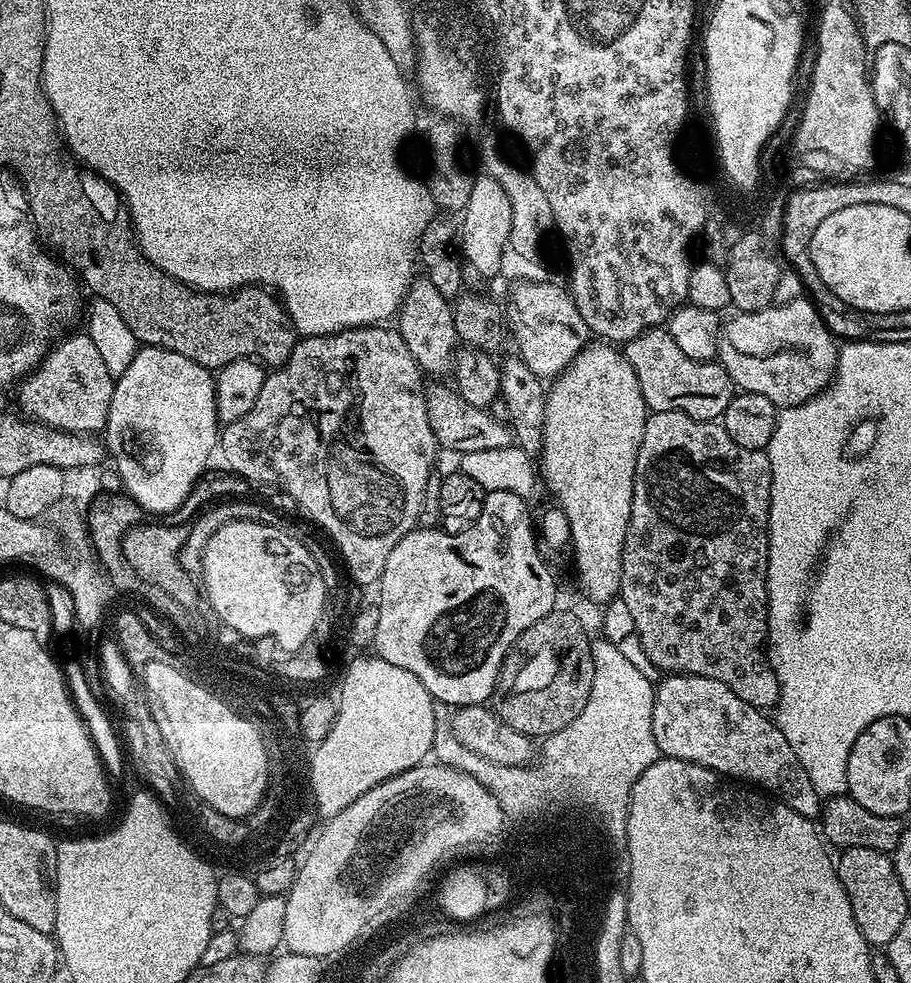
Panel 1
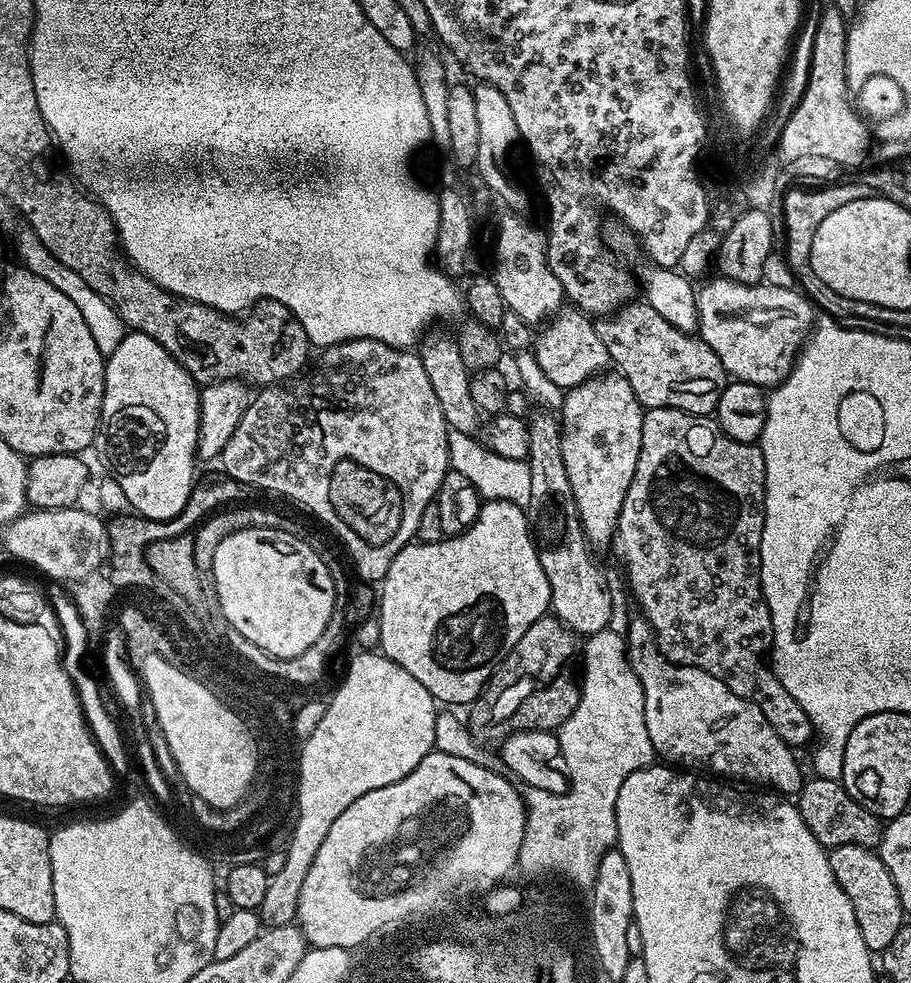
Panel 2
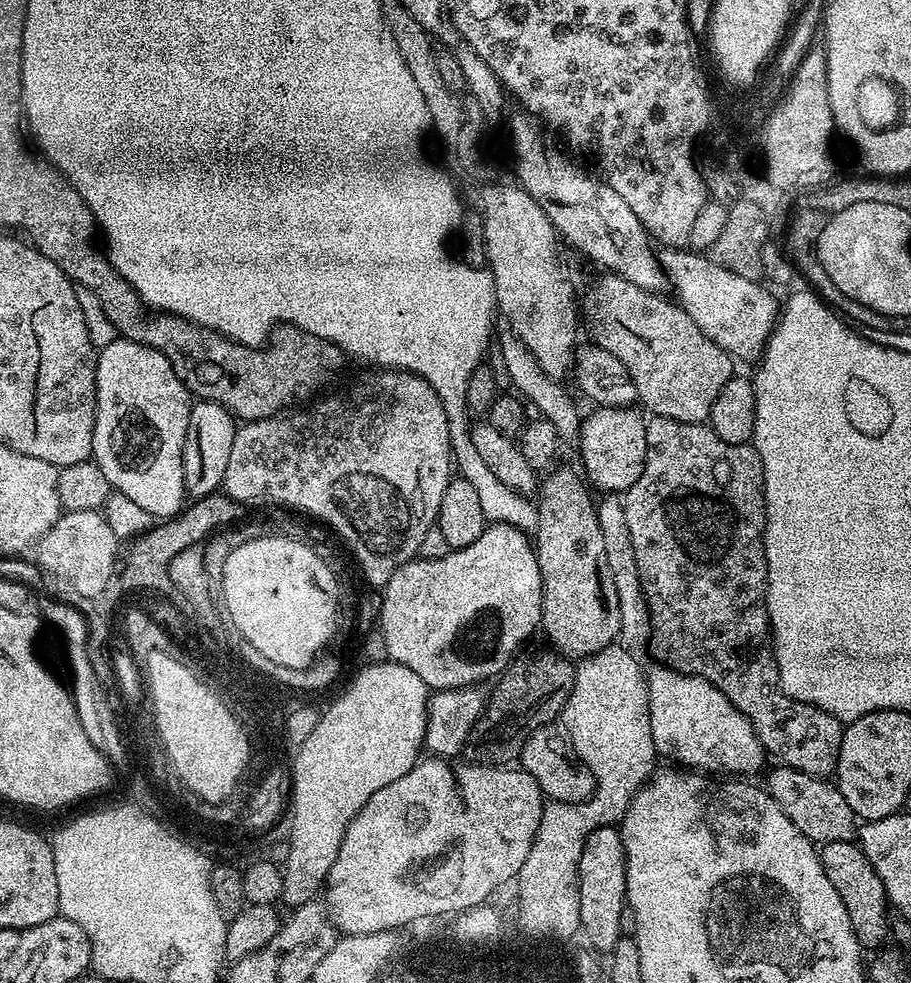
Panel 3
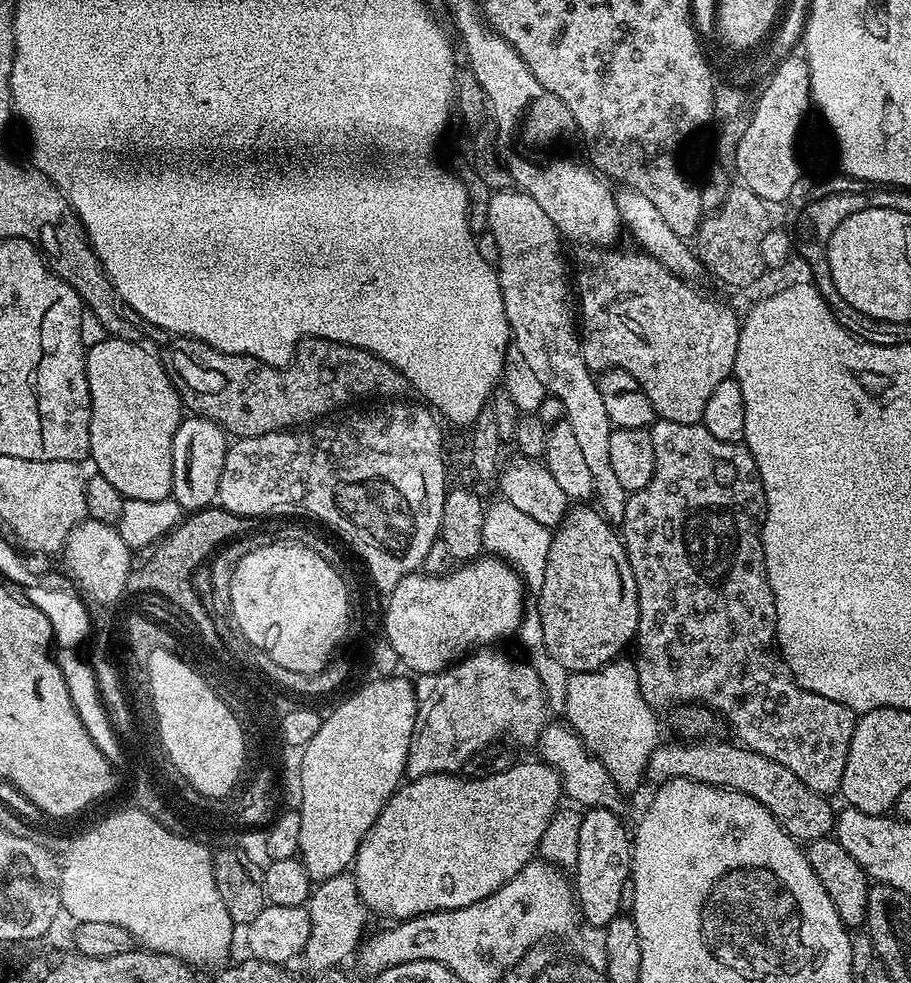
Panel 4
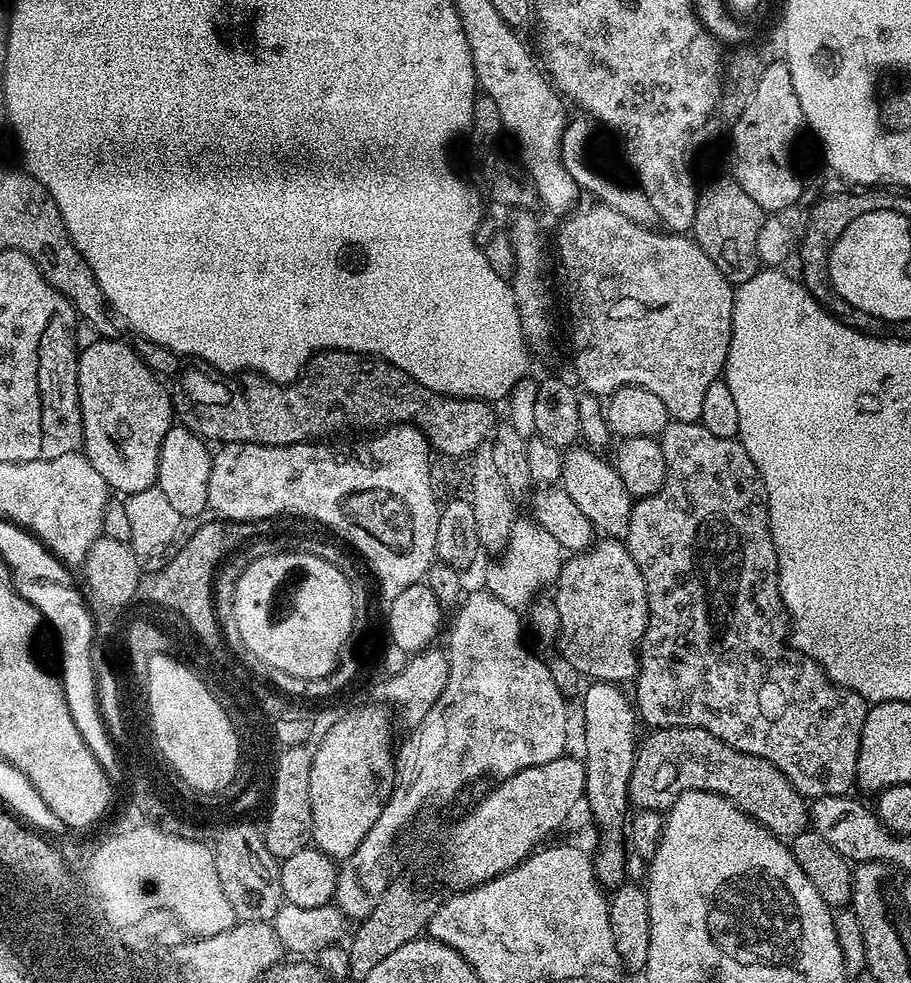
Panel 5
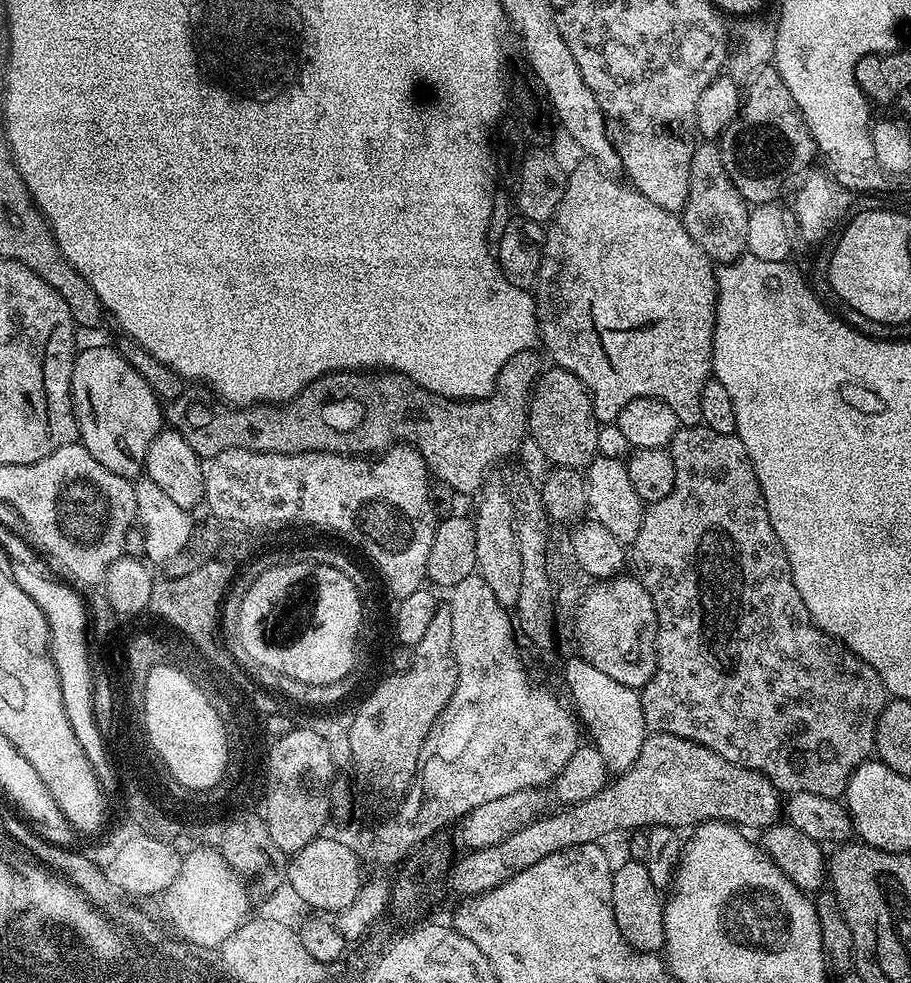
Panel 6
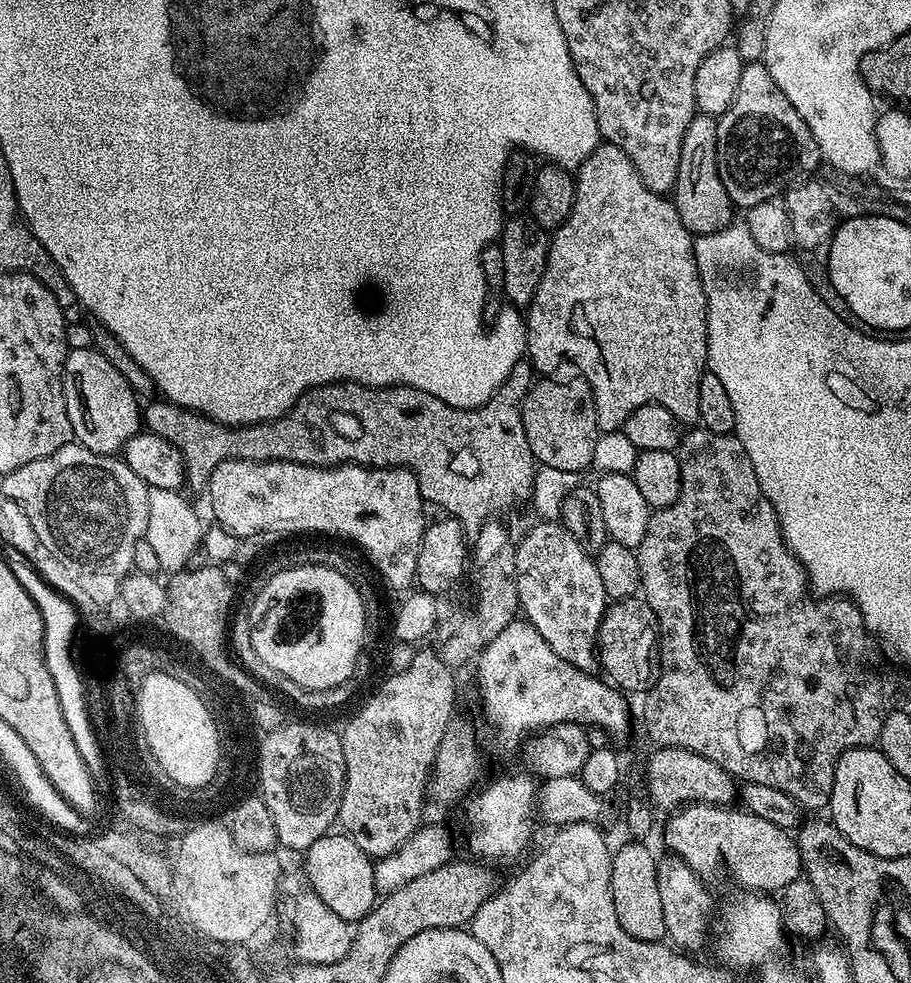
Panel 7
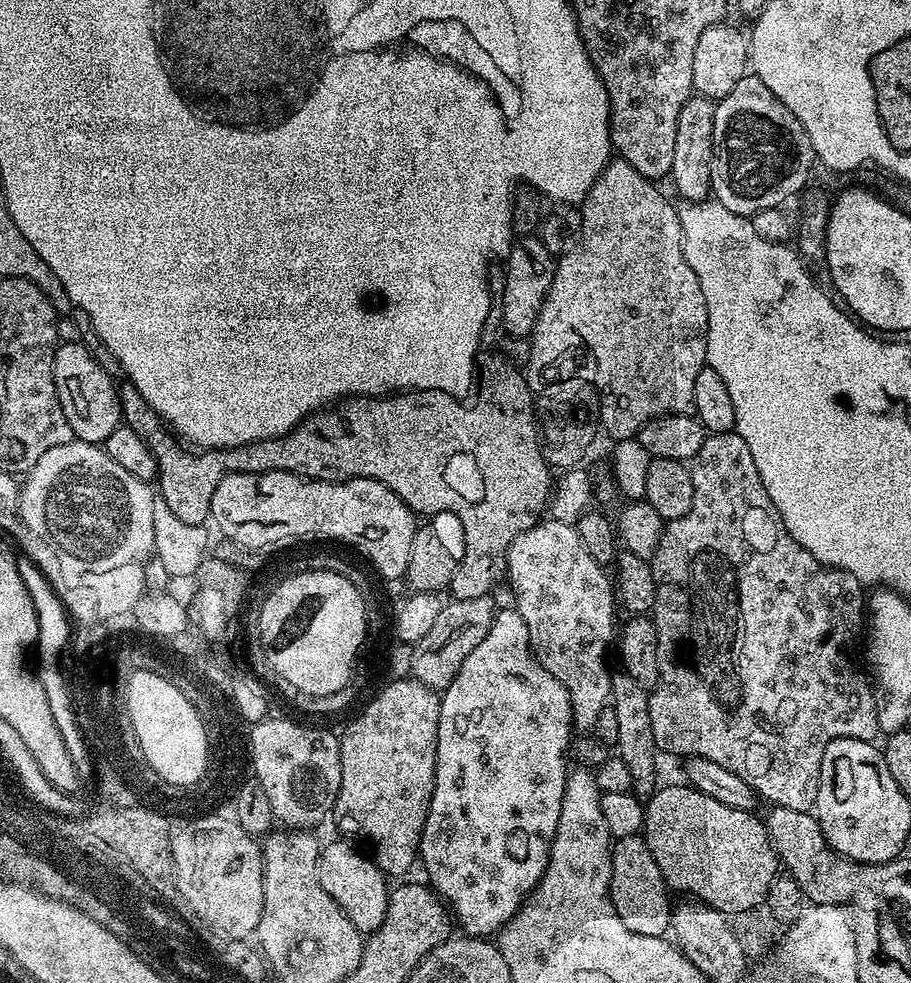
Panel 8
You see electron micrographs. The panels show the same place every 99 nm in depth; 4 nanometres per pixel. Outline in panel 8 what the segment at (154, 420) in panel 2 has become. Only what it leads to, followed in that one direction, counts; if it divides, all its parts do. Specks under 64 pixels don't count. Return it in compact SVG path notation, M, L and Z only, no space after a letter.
M61 343L57 347L54 354L54 386L73 437L88 444L103 445L104 440L110 438L110 434L114 434L114 430L122 424L120 393L117 381L112 381L111 374L92 357L86 344Z

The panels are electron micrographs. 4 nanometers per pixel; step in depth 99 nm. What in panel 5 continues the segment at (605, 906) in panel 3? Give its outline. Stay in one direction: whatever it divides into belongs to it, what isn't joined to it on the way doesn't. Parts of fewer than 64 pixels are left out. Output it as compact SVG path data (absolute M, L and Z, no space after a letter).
M592 682L583 689L584 728L588 731L588 787L586 789L586 805L592 820L600 824L604 833L600 836L600 845L592 856L592 865L596 871L596 881L605 889L615 890L625 883L624 876L624 844L620 841L620 831L625 831L626 821L630 816L628 787L630 774L634 770L638 735L638 713L633 701L624 697L624 691L615 684Z

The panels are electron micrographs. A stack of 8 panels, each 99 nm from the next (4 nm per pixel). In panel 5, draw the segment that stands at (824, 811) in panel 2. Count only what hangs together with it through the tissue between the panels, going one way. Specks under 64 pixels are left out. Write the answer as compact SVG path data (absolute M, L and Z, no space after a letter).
M657 728L647 733L649 736L639 741L636 749L636 761L634 770L630 774L630 786L628 787L628 799L636 808L649 808L658 813L663 813L671 808L672 804L690 790L702 790L724 796L732 804L736 804L750 818L769 828L774 835L781 838L791 838L809 831L810 828L810 804L801 792L794 787L770 762L766 762L757 756L742 754L734 750L722 738L714 738L706 730L697 728Z

